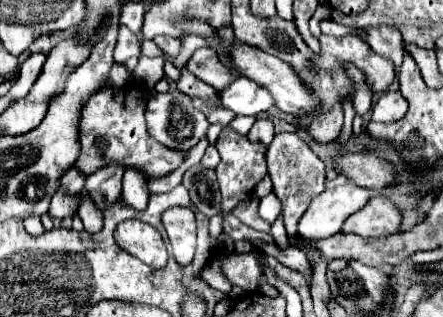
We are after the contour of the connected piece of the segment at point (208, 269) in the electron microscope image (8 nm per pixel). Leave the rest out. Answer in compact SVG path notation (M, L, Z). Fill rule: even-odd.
M221 257L213 259L211 263L207 263L199 277L201 277L209 287L213 287L213 289L217 289L217 291L223 291L223 293L229 293L233 285L231 285L227 279L223 279L223 275L219 273L219 265L221 265Z

